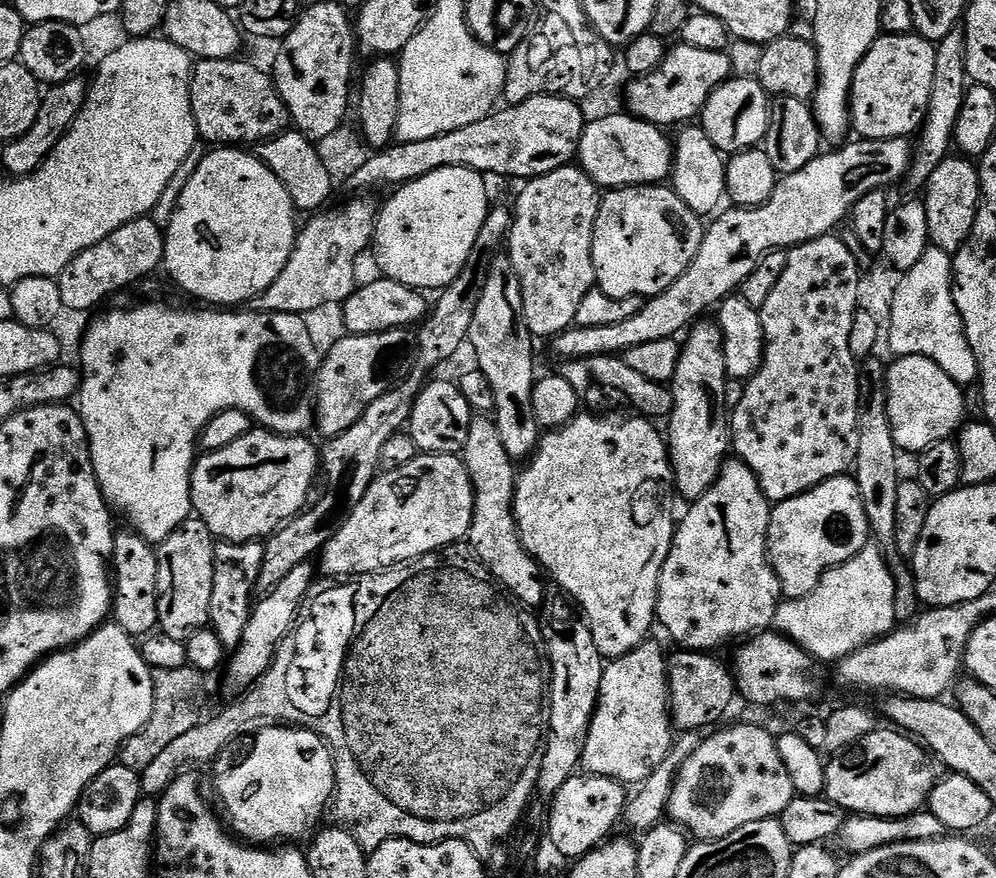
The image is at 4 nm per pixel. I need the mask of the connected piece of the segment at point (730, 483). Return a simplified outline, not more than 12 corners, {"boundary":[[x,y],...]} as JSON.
{"boundary":[[750,466],[675,529],[656,618],[708,652],[776,619],[772,508]]}

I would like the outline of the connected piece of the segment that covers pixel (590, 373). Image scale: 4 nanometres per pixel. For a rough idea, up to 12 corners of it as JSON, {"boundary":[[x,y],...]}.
{"boundary":[[591,356],[559,365],[589,409],[612,396],[649,418],[672,414],[668,384],[627,359]]}

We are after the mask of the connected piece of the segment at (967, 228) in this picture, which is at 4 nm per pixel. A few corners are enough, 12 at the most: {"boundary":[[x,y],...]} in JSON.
{"boundary":[[947,158],[922,199],[931,247],[959,252],[980,208],[971,159]]}

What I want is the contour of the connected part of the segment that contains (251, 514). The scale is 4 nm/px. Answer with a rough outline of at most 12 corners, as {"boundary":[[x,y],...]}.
{"boundary":[[247,432],[192,466],[217,541],[275,536],[309,507],[303,435]]}

